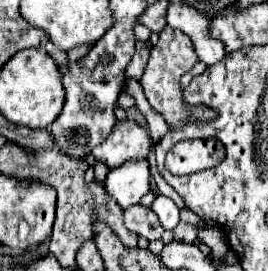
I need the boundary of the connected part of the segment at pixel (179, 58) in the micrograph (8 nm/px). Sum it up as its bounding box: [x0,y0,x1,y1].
[141,27,213,127]

